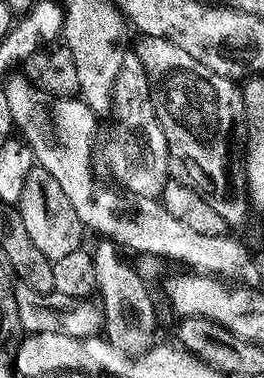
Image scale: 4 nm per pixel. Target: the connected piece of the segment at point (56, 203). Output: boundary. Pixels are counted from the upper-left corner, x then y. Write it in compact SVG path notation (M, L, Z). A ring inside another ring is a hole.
M34 167L31 170L16 208L18 214L24 219L24 228L28 230L32 243L36 243L37 249L50 262L64 259L64 255L83 248L83 218L79 217L76 207L72 207L68 195L64 195L60 183L56 183L56 179L52 179L52 175L48 175L48 171L44 171L40 167Z

